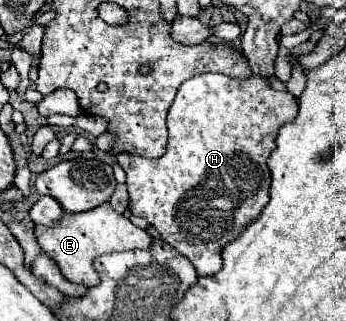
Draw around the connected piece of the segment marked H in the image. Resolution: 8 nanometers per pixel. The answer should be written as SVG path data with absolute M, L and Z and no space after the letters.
M200 74L196 80L186 80L180 88L178 88L178 94L168 110L168 146L166 146L166 152L162 158L142 158L142 156L132 156L132 154L116 154L116 160L118 164L124 168L126 172L126 186L128 186L128 192L130 192L130 212L134 216L140 216L144 220L148 220L148 224L152 224L158 234L170 242L182 256L186 256L192 266L196 268L198 276L214 276L220 268L222 268L222 250L228 242L236 240L258 216L260 212L264 210L264 206L268 204L270 196L268 196L268 190L270 190L270 170L268 170L268 156L270 152L274 150L274 140L278 136L278 130L288 124L290 120L294 120L298 114L298 98L292 96L290 92L278 92L274 90L262 76L258 74L250 74L246 80L240 80L240 78L230 78L230 76L224 76L224 74Z

